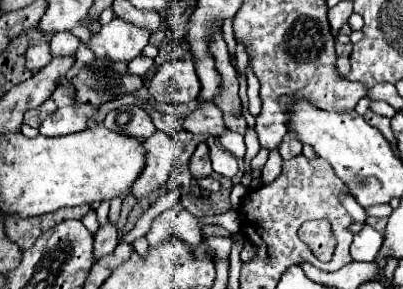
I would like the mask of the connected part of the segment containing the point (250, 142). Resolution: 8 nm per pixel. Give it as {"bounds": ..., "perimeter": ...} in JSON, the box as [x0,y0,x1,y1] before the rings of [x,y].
{"bounds":[245,127,259,172],"perimeter":[[[247,127],[247,131],[245,131],[245,145],[245,172],[251,172],[251,159],[253,159],[255,155],[257,155],[257,151],[259,151],[259,141],[257,141],[257,133],[253,131],[253,127]]]}

